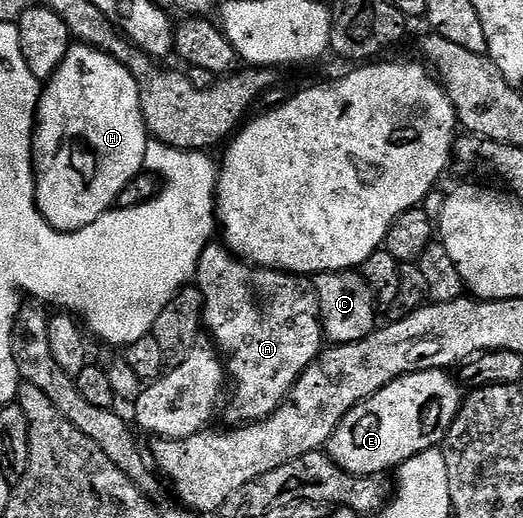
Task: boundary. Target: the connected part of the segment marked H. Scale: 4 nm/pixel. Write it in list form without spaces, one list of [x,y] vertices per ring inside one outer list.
[[[76,42],[72,45],[65,53],[65,61],[61,61],[57,73],[53,73],[53,77],[46,80],[42,88],[39,108],[35,111],[35,129],[31,137],[31,162],[35,169],[35,203],[48,225],[58,231],[80,231],[93,225],[93,221],[97,221],[97,217],[101,217],[106,211],[112,210],[118,204],[121,189],[125,189],[125,185],[129,185],[129,181],[133,181],[133,177],[137,177],[144,170],[143,162],[148,142],[149,132],[143,120],[141,97],[133,73],[129,73],[129,69],[121,65],[121,61],[109,57],[104,51],[99,51],[87,43]]]

